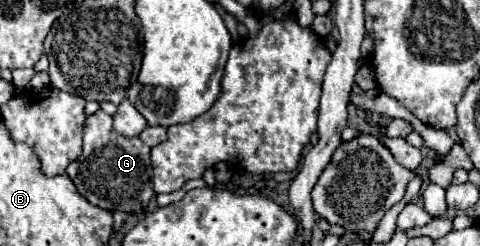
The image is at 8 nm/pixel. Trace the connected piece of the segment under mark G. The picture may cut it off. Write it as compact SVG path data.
M103 110L87 116L83 126L83 154L79 162L71 162L67 166L67 176L77 186L79 194L87 198L93 206L105 210L123 210L123 212L139 212L147 206L147 202L155 196L151 184L151 160L149 146L145 146L139 138L119 136L115 130L111 132L111 116Z

